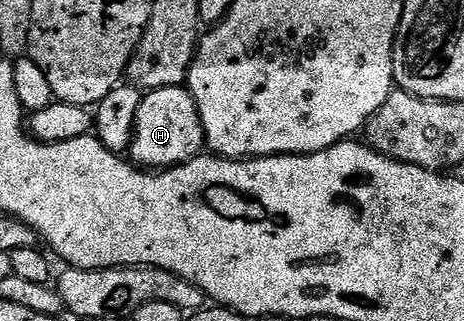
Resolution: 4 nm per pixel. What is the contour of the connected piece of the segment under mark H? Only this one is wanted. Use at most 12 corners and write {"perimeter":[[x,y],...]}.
{"perimeter":[[186,86],[143,93],[129,157],[153,171],[203,153]]}

